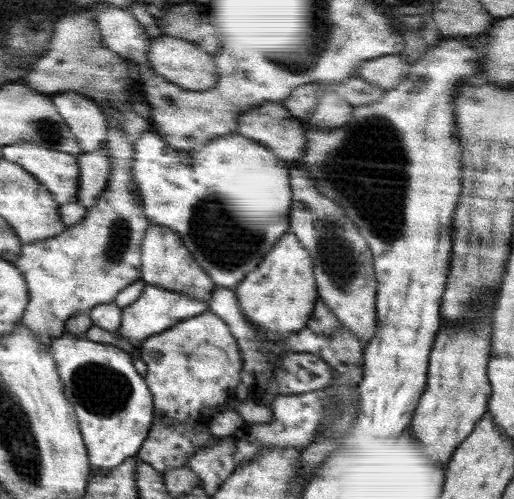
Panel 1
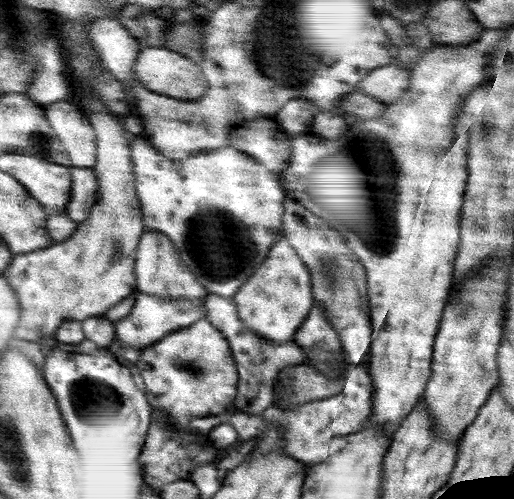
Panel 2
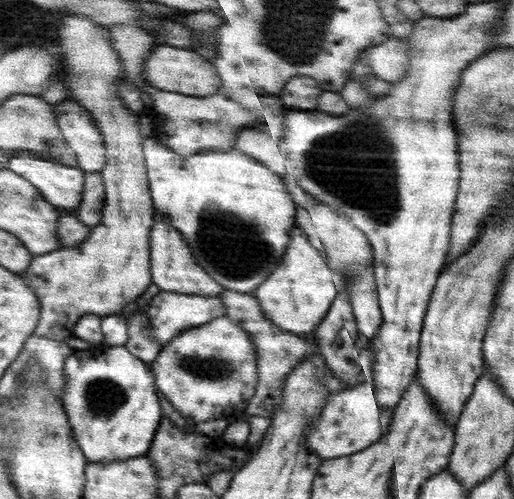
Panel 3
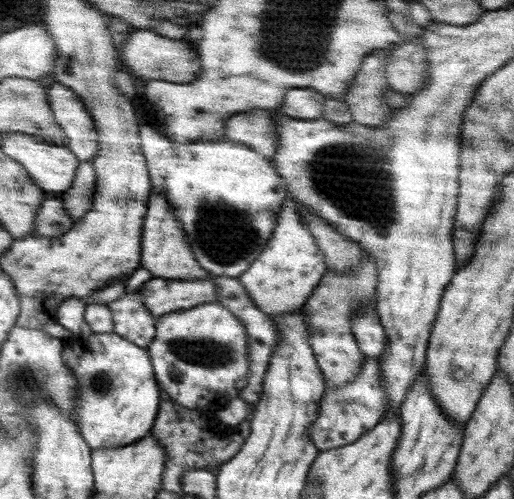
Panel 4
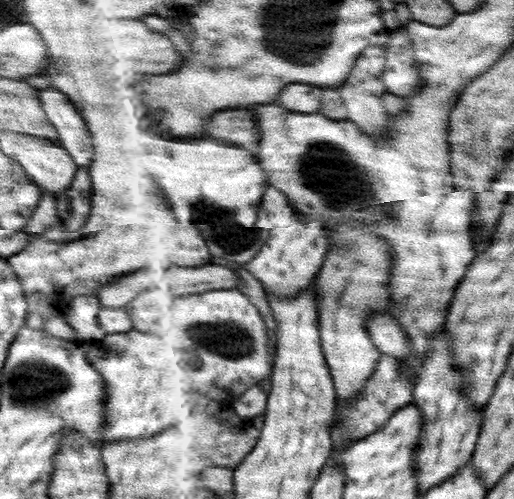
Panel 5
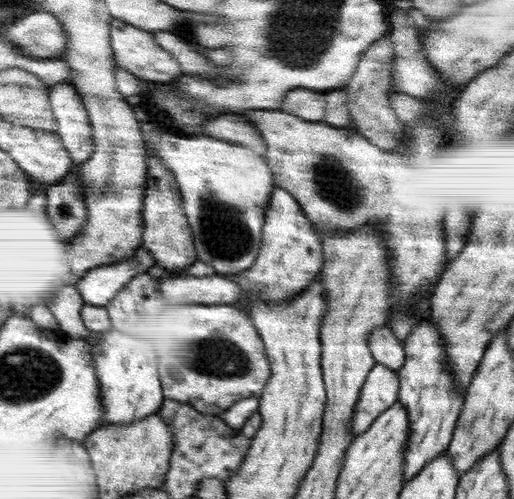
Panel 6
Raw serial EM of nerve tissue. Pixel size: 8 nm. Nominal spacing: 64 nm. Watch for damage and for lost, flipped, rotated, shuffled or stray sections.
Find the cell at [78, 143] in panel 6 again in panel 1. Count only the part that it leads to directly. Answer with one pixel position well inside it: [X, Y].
[90, 124]

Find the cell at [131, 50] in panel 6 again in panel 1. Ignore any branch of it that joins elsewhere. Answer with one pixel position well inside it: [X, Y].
[182, 62]

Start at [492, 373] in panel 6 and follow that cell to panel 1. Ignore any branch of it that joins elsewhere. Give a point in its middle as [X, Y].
[476, 479]

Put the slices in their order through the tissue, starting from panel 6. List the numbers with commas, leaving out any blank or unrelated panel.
6, 5, 4, 3, 2, 1

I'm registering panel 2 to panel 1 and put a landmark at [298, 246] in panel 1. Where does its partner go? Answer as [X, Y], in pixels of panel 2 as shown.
[292, 259]

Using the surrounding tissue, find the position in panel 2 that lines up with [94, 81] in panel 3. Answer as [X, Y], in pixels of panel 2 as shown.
[81, 79]

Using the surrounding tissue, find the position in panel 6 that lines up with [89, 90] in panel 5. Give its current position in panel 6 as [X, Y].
[98, 83]

